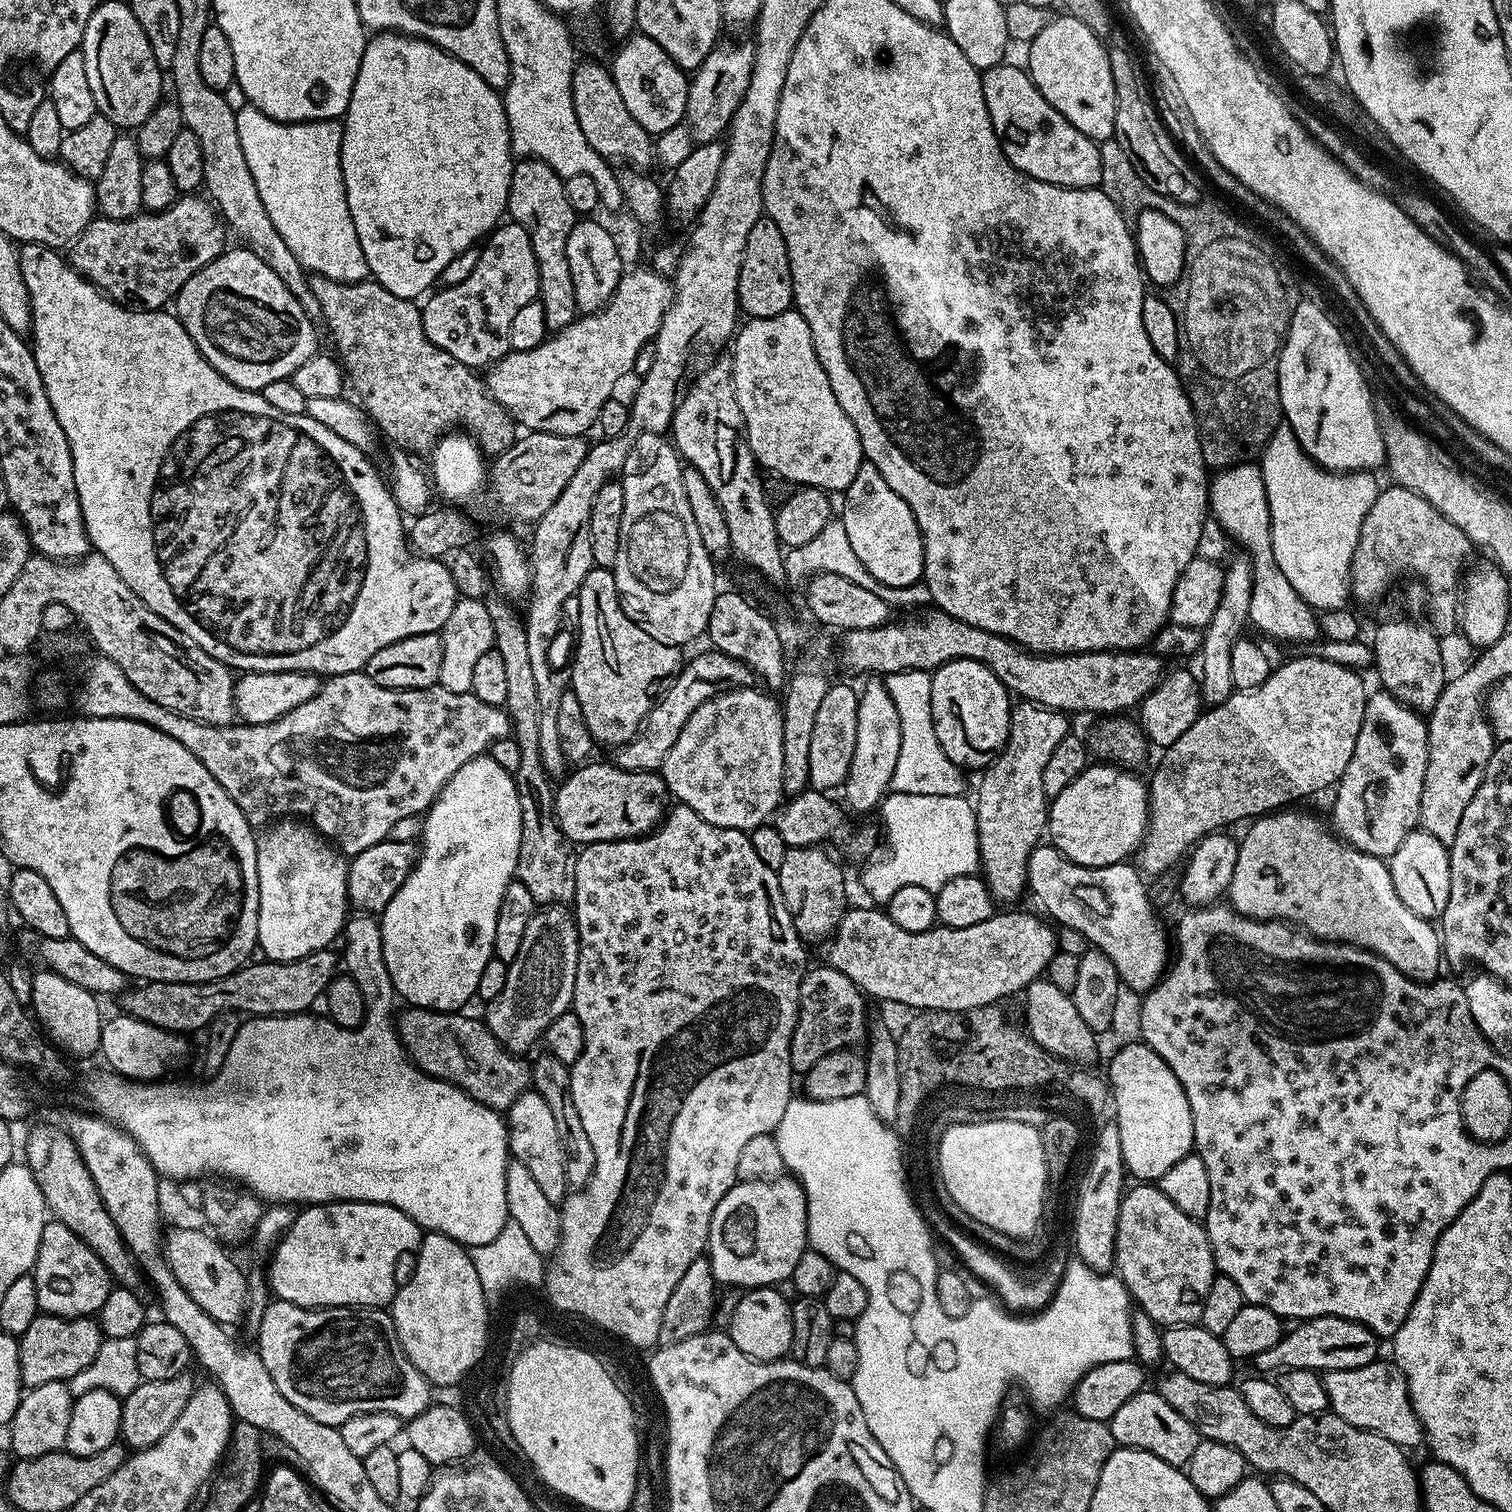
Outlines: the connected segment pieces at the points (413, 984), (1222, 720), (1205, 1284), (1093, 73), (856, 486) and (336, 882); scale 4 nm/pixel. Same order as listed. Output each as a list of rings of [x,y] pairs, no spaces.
[[[491,754],[474,757],[446,782],[446,786],[437,794],[434,803],[428,807],[423,820],[424,833],[421,834],[420,840],[418,839],[416,865],[410,870],[406,882],[398,886],[398,894],[390,898],[386,910],[378,916],[382,930],[382,959],[396,987],[396,995],[401,1001],[408,1000],[404,1002],[413,1008],[430,1008],[434,1012],[454,1012],[463,1009],[463,1004],[476,996],[478,978],[482,978],[482,970],[486,970],[486,962],[494,959],[492,947],[494,946],[494,926],[498,926],[498,906],[502,906],[502,894],[506,894],[506,886],[516,876],[522,842],[522,806],[518,806],[518,790],[513,773],[502,770],[502,766],[494,762]]]
[[[1301,654],[1281,668],[1273,667],[1266,682],[1249,692],[1233,691],[1226,702],[1201,711],[1199,718],[1174,742],[1163,749],[1156,773],[1148,786],[1148,829],[1138,849],[1138,864],[1149,877],[1175,869],[1194,845],[1211,832],[1235,820],[1251,821],[1283,809],[1291,800],[1312,796],[1323,788],[1331,789],[1350,766],[1362,714],[1369,698],[1359,671],[1322,658]]]
[[[1140,1182],[1123,1193],[1118,1210],[1115,1271],[1126,1286],[1135,1307],[1145,1312],[1157,1326],[1199,1324],[1206,1294],[1218,1274],[1208,1231],[1199,1219],[1184,1213],[1155,1183]]]
[[[1060,14],[1052,19],[1050,26],[1046,26],[1046,30],[1042,30],[1042,34],[1038,34],[1038,38],[1034,38],[1026,48],[1026,71],[1038,91],[1046,98],[1046,102],[1050,102],[1050,106],[1054,106],[1054,110],[1058,110],[1058,114],[1062,114],[1066,122],[1070,122],[1078,130],[1082,130],[1082,134],[1097,142],[1113,139],[1116,113],[1114,74],[1110,74],[1109,49],[1104,48],[1104,43],[1101,37],[1094,35],[1090,26],[1086,26],[1086,22],[1078,22],[1078,18]]]
[[[860,464],[842,500],[844,513],[839,513],[838,519],[846,526],[846,538],[850,538],[850,547],[858,554],[862,566],[884,585],[901,588],[919,583],[924,575],[924,543],[918,522],[910,506],[878,474],[878,466]]]
[[[282,818],[276,821],[273,821],[270,825],[267,825],[261,832],[256,836],[256,846],[255,846],[255,852],[256,852],[256,858],[255,862],[258,864],[258,884],[259,884],[259,914],[258,914],[258,934],[257,934],[257,945],[259,946],[259,949],[267,959],[272,961],[294,961],[298,958],[306,957],[312,952],[316,952],[318,949],[329,947],[333,942],[332,940],[336,937],[336,939],[341,935],[341,932],[344,929],[344,923],[347,920],[348,917],[348,909],[349,909],[349,902],[348,902],[348,865],[349,861],[347,860],[347,857],[344,856],[342,852],[334,844],[332,844],[331,841],[328,841],[325,837],[320,835],[318,831],[316,831],[313,826],[306,823],[305,821],[296,819],[296,818]]]

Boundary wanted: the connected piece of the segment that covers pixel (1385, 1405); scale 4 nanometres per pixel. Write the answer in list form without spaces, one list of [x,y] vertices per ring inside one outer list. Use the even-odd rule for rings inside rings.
[[[1377,1358],[1371,1364],[1358,1366],[1354,1370],[1323,1373],[1328,1407],[1332,1414],[1345,1419],[1351,1426],[1388,1438],[1402,1449],[1413,1450],[1419,1444],[1421,1447],[1425,1439],[1424,1430],[1412,1405],[1406,1378],[1395,1364],[1384,1360]]]

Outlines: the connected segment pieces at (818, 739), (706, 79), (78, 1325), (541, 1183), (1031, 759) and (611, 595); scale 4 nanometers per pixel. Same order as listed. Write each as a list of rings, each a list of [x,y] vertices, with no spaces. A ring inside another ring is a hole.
[[[833,683],[828,688],[814,718],[813,741],[810,742],[810,786],[815,791],[830,792],[839,789],[849,774],[857,737],[857,710],[859,693],[848,684]]]
[[[717,43],[710,54],[691,73],[688,81],[688,97],[686,98],[686,121],[690,134],[696,144],[705,144],[720,140],[728,131],[728,123],[734,118],[734,110],[738,110],[738,102],[742,102],[742,94],[746,94],[746,86],[750,86],[750,74],[754,70],[754,50],[752,44]]]
[[[38,1314],[30,1326],[20,1337],[20,1382],[25,1389],[37,1388],[46,1382],[58,1382],[59,1380],[69,1382],[84,1367],[94,1362],[102,1341],[100,1325],[95,1319],[87,1316],[75,1316],[73,1320],[67,1320],[64,1316],[50,1316]]]
[[[535,1090],[524,1092],[510,1106],[506,1113],[508,1125],[508,1150],[511,1159],[522,1162],[530,1170],[539,1188],[550,1198],[554,1205],[561,1205],[568,1195],[568,1179],[566,1178],[566,1162],[562,1158],[562,1142],[558,1142],[558,1129],[554,1126],[554,1113],[542,1094]]]
[[[1017,703],[1012,708],[1012,717],[1008,723],[1008,741],[1000,755],[983,769],[980,789],[974,795],[977,818],[978,850],[982,879],[988,886],[993,901],[1016,900],[1028,888],[1028,863],[1030,854],[1045,839],[1048,826],[1050,797],[1042,790],[1042,769],[1046,761],[1062,738],[1070,735],[1069,717],[1054,708],[1044,708],[1040,704]]]
[[[592,567],[574,597],[574,608],[575,604],[580,611],[580,641],[570,691],[577,695],[595,743],[615,750],[636,737],[654,701],[684,667],[686,656],[677,645],[658,642],[625,614],[611,568]]]

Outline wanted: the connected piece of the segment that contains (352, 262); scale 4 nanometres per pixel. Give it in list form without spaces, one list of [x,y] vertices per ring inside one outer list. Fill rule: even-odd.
[[[251,106],[236,108],[238,122],[238,142],[242,142],[242,154],[246,154],[246,166],[250,166],[250,175],[254,177],[254,186],[258,186],[258,194],[262,198],[262,206],[266,206],[266,214],[270,214],[270,222],[274,222],[274,230],[282,234],[282,242],[290,246],[294,258],[303,266],[304,271],[317,276],[325,276],[334,282],[343,284],[357,284],[359,280],[369,279],[370,273],[366,266],[366,258],[362,254],[362,245],[358,242],[358,233],[354,230],[354,218],[350,218],[350,206],[346,206],[346,186],[342,182],[342,134],[344,125],[339,119],[335,120],[307,120],[301,124],[283,124],[271,120],[262,110]]]

